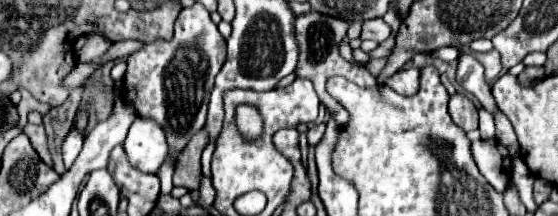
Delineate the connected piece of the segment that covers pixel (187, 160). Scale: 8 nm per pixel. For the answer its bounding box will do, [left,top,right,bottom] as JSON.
[174,127,208,191]

